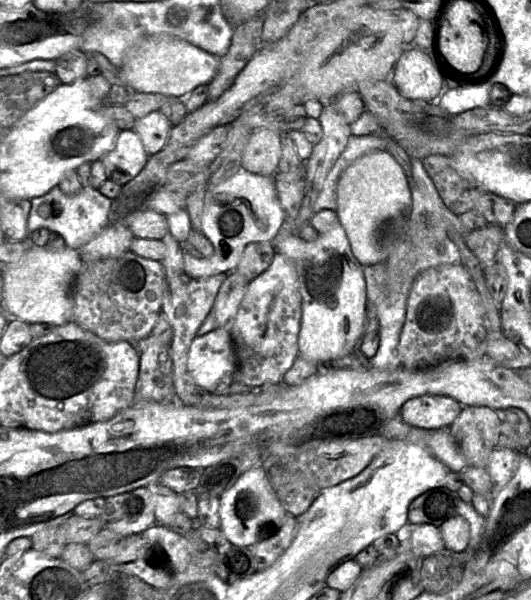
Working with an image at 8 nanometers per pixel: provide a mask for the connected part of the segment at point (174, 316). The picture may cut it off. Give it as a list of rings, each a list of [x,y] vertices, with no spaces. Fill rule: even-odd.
[[[168,232],[161,240],[166,247],[166,253],[161,261],[165,273],[165,292],[161,312],[165,316],[173,331],[170,343],[172,356],[173,384],[179,397],[185,400],[187,393],[202,392],[187,371],[187,360],[190,345],[195,334],[208,316],[215,302],[220,286],[228,274],[216,274],[202,279],[192,279],[184,271],[183,251],[181,245]]]

